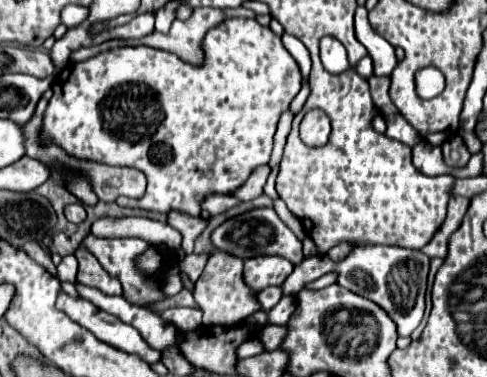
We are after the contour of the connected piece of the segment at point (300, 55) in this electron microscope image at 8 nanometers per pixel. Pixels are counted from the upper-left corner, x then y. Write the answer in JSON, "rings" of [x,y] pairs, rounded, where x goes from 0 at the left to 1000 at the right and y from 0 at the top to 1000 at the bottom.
{"rings":[[[591,88],[579,93],[579,114],[595,135],[595,146],[608,156],[608,167],[616,178],[616,194],[620,194],[620,220],[628,220],[628,210],[637,199],[637,172],[641,172],[632,130],[624,125],[624,114],[616,103],[608,103],[604,93],[591,93]]]}

